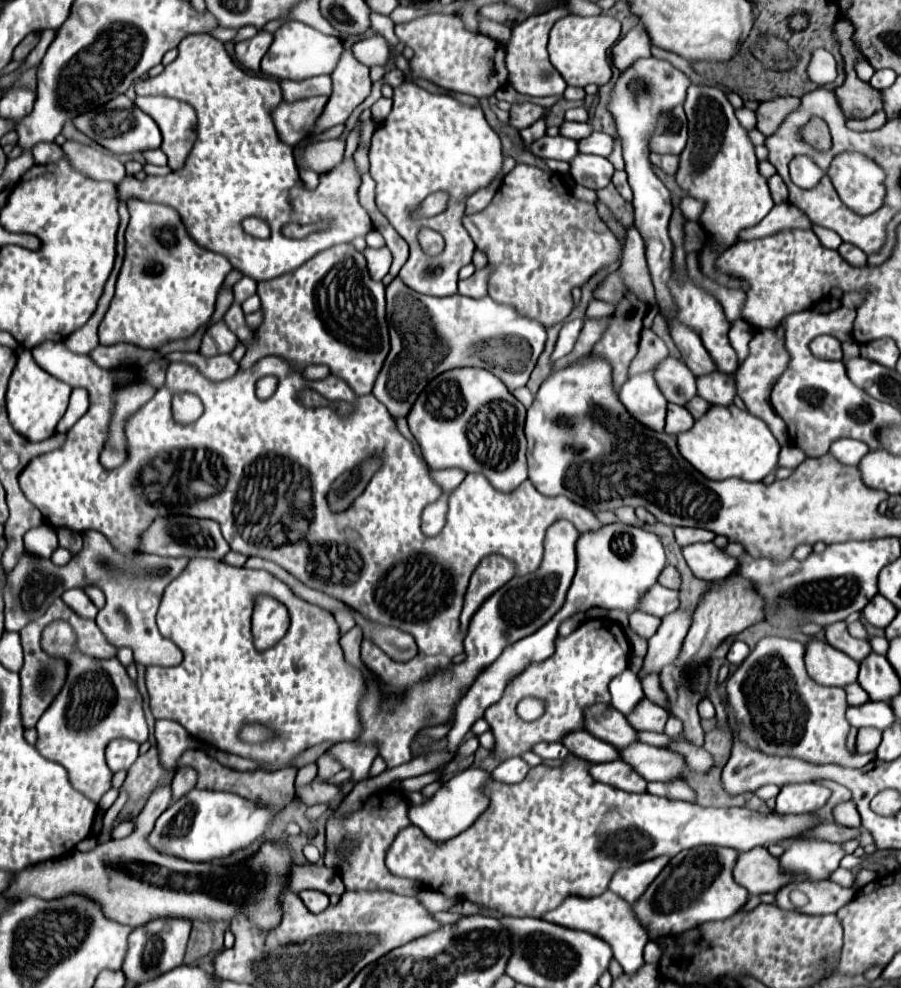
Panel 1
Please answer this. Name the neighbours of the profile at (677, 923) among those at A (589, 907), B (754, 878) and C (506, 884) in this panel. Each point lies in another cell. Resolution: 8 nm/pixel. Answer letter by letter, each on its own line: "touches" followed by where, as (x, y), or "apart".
A: touches (639, 921)
B: touches (735, 879)
C: touches (707, 844)

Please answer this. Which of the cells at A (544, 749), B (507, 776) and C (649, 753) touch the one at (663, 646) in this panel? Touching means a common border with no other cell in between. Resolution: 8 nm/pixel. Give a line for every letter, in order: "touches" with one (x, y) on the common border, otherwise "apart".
A: apart
B: apart
C: apart

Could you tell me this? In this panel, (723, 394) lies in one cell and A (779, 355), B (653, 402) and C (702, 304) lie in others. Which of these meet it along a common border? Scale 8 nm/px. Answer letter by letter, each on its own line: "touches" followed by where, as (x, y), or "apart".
A: touches (735, 384)
B: apart
C: touches (725, 373)

